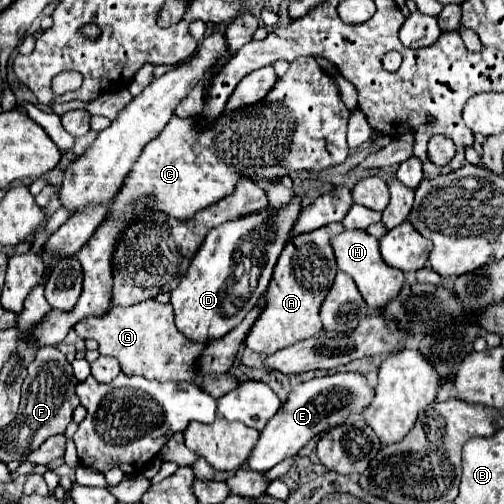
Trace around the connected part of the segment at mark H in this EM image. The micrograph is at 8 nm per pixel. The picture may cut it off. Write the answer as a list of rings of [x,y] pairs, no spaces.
[[[344,229],[340,235],[332,237],[332,249],[334,249],[338,269],[348,273],[354,279],[370,313],[380,311],[392,297],[396,297],[396,293],[400,293],[402,285],[406,283],[404,273],[400,269],[394,269],[384,263],[384,259],[380,257],[380,251],[378,251],[380,249],[378,239],[372,237],[364,229]]]

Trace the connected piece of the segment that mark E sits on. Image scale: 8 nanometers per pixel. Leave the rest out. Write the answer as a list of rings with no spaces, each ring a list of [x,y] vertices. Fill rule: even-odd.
[[[334,373],[324,377],[314,377],[296,385],[288,399],[282,403],[278,413],[262,429],[260,439],[248,459],[248,465],[254,471],[268,471],[276,463],[294,457],[310,439],[316,435],[344,423],[350,415],[368,407],[374,399],[374,389],[362,373]]]

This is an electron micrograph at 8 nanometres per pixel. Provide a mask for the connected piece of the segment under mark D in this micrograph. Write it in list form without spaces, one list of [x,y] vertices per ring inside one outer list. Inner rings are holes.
[[[294,197],[294,201],[290,205],[286,205],[284,211],[280,213],[272,213],[270,211],[270,205],[266,209],[260,209],[260,211],[254,211],[254,213],[248,213],[248,215],[240,215],[240,217],[234,217],[232,221],[226,221],[214,229],[208,231],[208,235],[204,237],[204,243],[200,245],[198,253],[194,255],[186,275],[182,277],[180,285],[170,293],[172,299],[170,303],[174,305],[174,313],[176,313],[176,327],[180,329],[180,333],[184,333],[186,337],[190,337],[192,341],[214,341],[214,339],[220,339],[224,337],[228,331],[232,331],[236,325],[240,325],[240,321],[246,317],[248,311],[252,311],[260,299],[260,295],[266,291],[268,283],[270,283],[270,271],[276,263],[278,257],[274,257],[274,253],[278,253],[282,247],[276,247],[272,245],[276,239],[272,235],[272,221],[276,225],[278,217],[282,219],[282,213],[284,217],[288,219],[290,211],[292,211],[292,205],[296,207],[296,213],[300,209],[300,197]],[[246,239],[270,239],[270,243],[266,241],[266,263],[262,267],[262,273],[260,273],[260,279],[258,279],[258,285],[254,287],[254,291],[250,295],[230,295],[230,281],[232,281],[232,255],[236,251],[236,247],[246,241]]]

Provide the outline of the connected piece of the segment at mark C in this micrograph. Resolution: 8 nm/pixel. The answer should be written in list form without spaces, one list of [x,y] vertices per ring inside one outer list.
[[[312,57],[294,59],[286,75],[282,75],[276,81],[276,85],[272,87],[272,93],[268,93],[268,97],[260,101],[260,105],[250,105],[248,109],[238,109],[232,113],[226,111],[216,123],[208,127],[200,127],[198,119],[194,117],[188,117],[188,119],[172,117],[172,121],[164,127],[160,137],[150,141],[150,145],[146,145],[140,159],[132,167],[130,177],[124,181],[120,193],[116,195],[112,203],[112,213],[108,215],[108,221],[104,221],[104,225],[94,233],[92,241],[88,241],[88,245],[84,245],[84,249],[78,251],[76,257],[84,265],[84,289],[82,289],[80,301],[76,303],[72,311],[50,311],[44,317],[44,323],[40,323],[32,331],[32,339],[36,341],[36,345],[38,347],[58,345],[80,319],[92,317],[92,315],[98,317],[110,309],[112,301],[108,301],[108,297],[112,295],[112,267],[110,267],[112,245],[118,241],[118,235],[124,231],[124,225],[128,225],[128,221],[136,221],[146,213],[146,207],[134,205],[138,197],[154,195],[156,201],[150,203],[148,207],[164,211],[174,219],[190,219],[196,211],[232,193],[232,187],[236,187],[236,181],[240,177],[254,177],[254,181],[270,181],[270,179],[280,179],[288,175],[290,171],[300,171],[300,169],[320,171],[320,169],[338,165],[348,155],[348,143],[346,143],[348,119],[350,119],[350,111],[342,103],[338,87],[320,69],[318,61]]]

